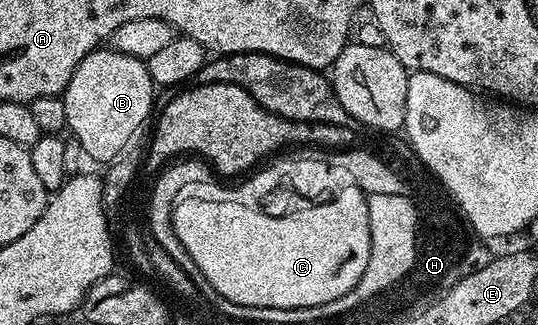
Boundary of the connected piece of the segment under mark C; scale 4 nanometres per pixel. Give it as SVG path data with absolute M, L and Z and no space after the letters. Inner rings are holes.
M345 187L332 198L331 201L323 201L320 205L308 205L297 208L291 213L286 213L282 217L271 217L265 213L259 213L257 209L252 209L248 205L239 205L229 201L208 201L205 197L199 201L192 201L185 205L184 212L177 220L182 239L182 247L189 252L191 259L198 265L198 270L204 278L229 301L239 305L249 305L251 308L282 308L301 309L302 307L318 307L331 301L337 301L342 295L346 295L362 279L362 271L370 263L370 211L368 210L367 196L361 194L355 187Z

